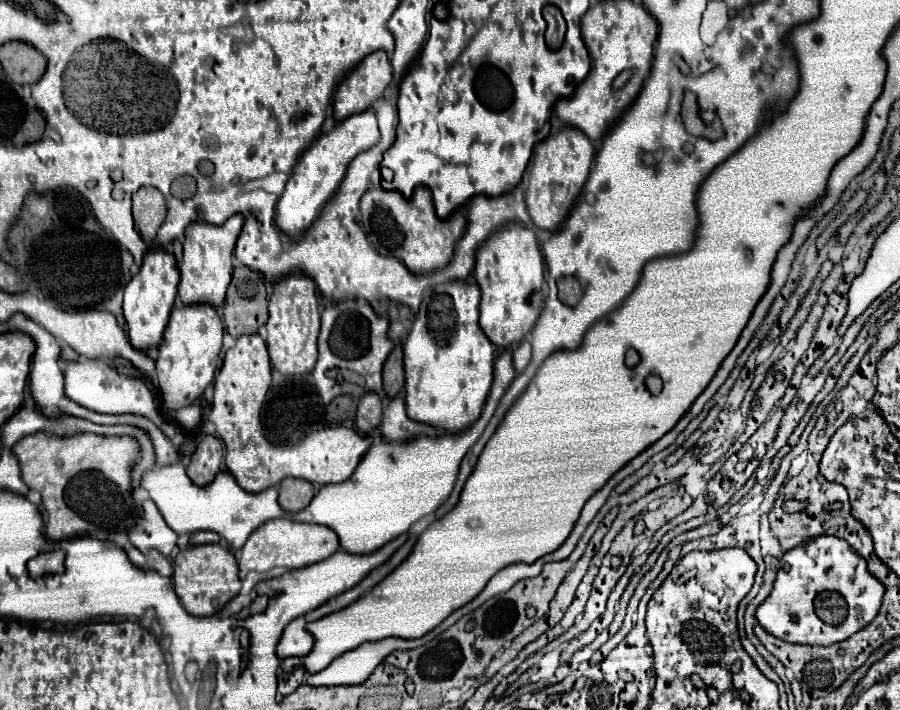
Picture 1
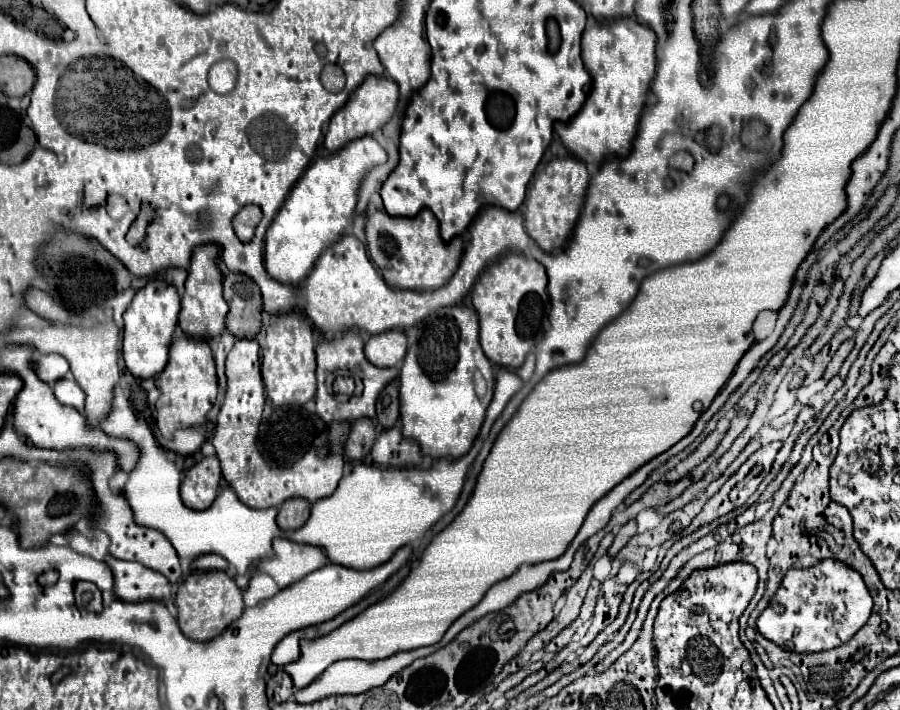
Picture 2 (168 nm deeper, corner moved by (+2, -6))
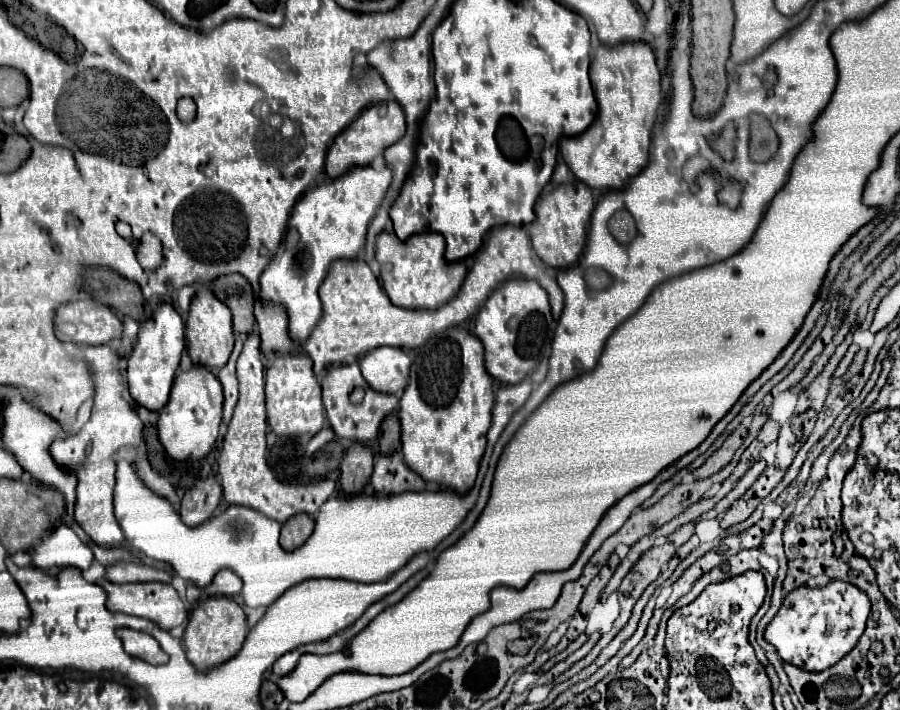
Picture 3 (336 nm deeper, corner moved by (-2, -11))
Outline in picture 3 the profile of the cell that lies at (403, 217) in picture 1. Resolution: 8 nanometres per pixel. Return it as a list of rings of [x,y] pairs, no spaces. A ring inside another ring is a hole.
[[[390,232],[378,234],[376,260],[380,262],[380,280],[394,306],[434,310],[454,298],[466,276],[466,264],[448,262],[444,258],[444,250],[446,242],[438,232],[420,232],[404,242]]]

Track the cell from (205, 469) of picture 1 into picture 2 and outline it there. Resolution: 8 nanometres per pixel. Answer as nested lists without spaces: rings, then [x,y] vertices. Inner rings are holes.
[[[216,455],[204,457],[200,463],[196,463],[192,469],[188,469],[184,475],[184,481],[180,485],[182,503],[196,511],[208,509],[218,495],[220,479],[222,479],[222,475],[220,475],[218,457]]]

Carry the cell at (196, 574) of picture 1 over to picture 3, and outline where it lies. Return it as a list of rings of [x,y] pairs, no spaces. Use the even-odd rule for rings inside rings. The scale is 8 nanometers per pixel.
[[[210,596],[198,600],[198,606],[188,616],[184,630],[184,650],[188,660],[198,670],[206,670],[232,658],[242,648],[246,634],[248,634],[248,624],[242,606],[234,600],[226,600],[226,596]]]

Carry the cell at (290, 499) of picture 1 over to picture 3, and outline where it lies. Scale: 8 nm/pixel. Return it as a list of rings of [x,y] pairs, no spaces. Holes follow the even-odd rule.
[[[308,514],[292,516],[286,524],[282,524],[282,532],[280,532],[282,548],[284,550],[298,548],[312,534],[312,530],[314,530],[314,520]]]

